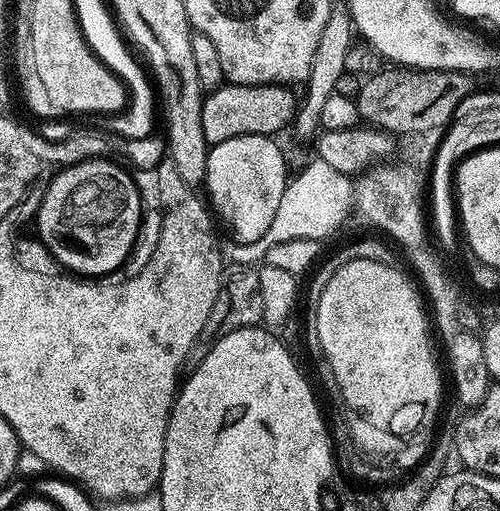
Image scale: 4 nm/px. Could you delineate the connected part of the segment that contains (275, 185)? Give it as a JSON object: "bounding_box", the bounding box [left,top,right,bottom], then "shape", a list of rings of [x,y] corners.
{"bounding_box":[205,135,289,244],"shape":[[[241,135],[225,139],[225,143],[210,146],[207,151],[207,176],[205,190],[211,195],[210,204],[219,212],[218,220],[231,228],[238,244],[253,243],[269,231],[277,207],[281,207],[281,195],[285,195],[289,172],[287,161],[279,145],[271,135]]]}

